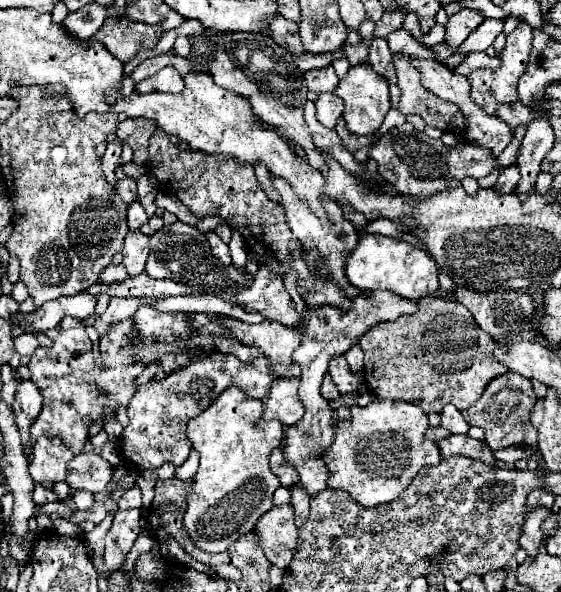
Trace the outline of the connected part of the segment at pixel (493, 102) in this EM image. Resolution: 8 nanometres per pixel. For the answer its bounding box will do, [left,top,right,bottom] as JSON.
[466,23,532,115]

